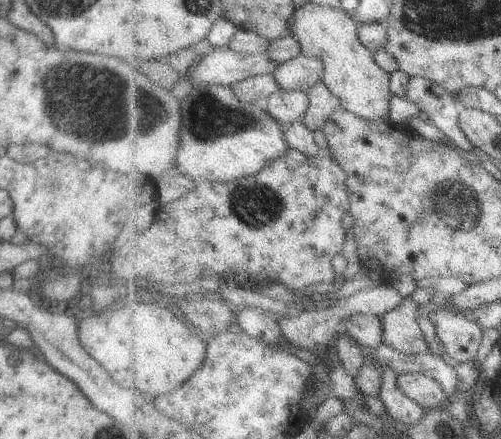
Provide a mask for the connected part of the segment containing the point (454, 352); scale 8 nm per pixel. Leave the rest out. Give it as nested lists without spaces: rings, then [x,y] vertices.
[[[447,310],[434,312],[431,320],[445,352],[458,364],[477,359],[484,330],[477,321]]]

